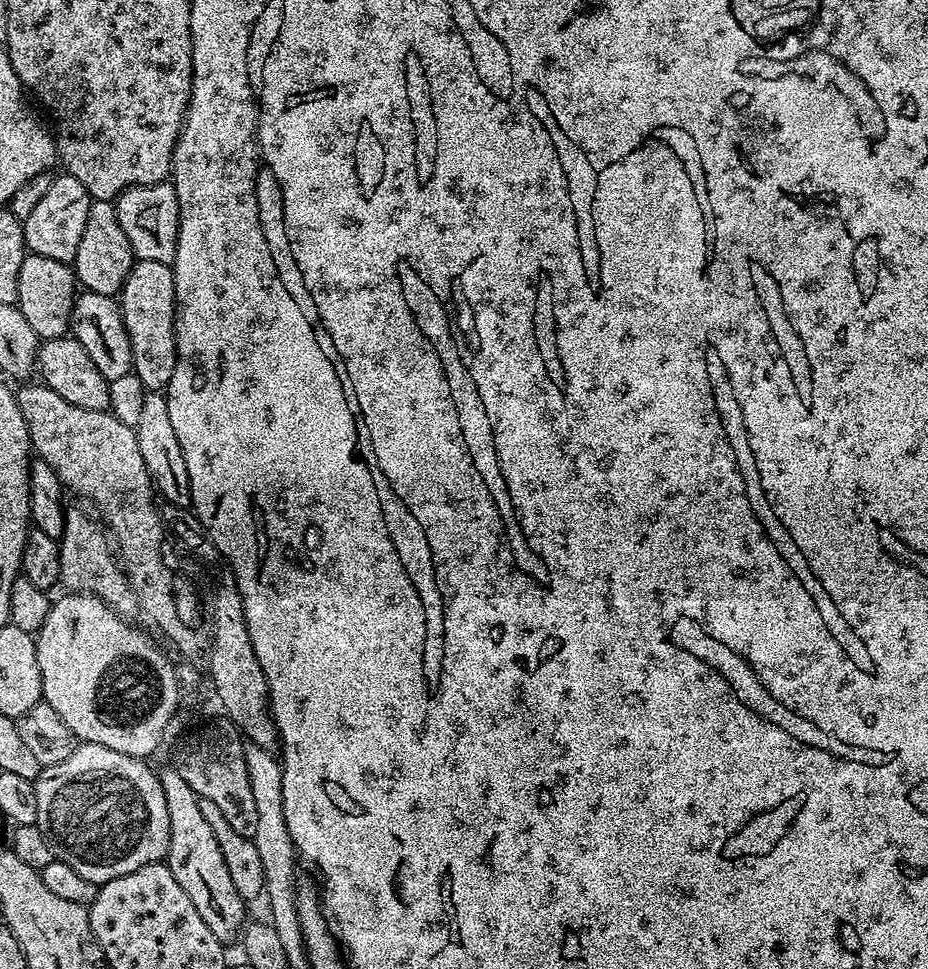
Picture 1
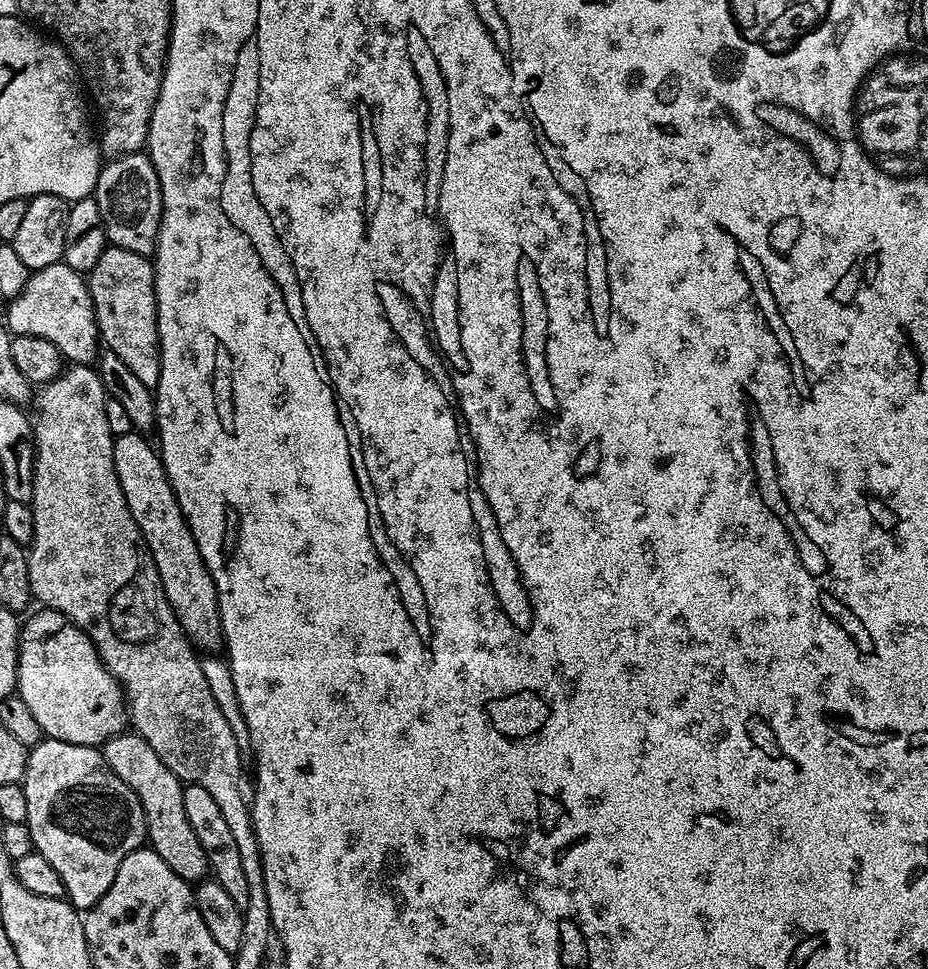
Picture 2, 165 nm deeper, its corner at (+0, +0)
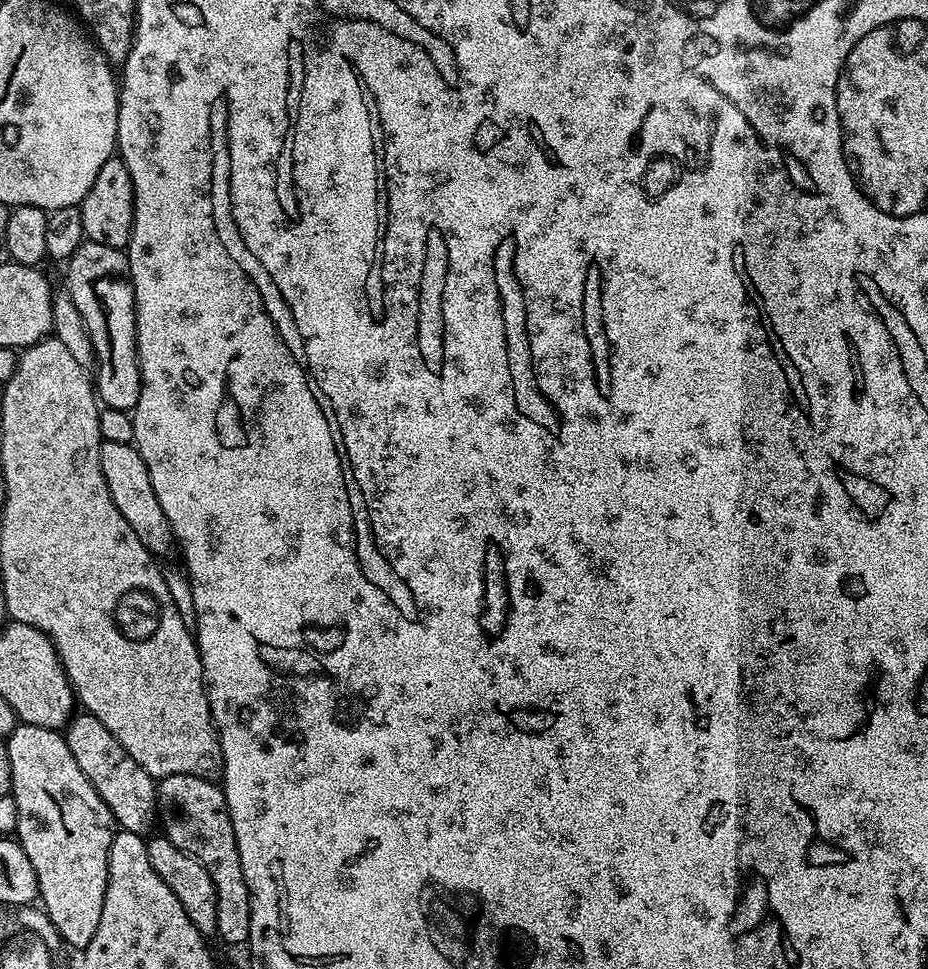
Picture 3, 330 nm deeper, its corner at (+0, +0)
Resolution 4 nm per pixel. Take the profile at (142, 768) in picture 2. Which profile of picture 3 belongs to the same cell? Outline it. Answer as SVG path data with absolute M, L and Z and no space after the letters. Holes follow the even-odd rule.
M87 714L73 715L66 725L63 733L66 746L70 746L70 754L74 754L74 762L82 769L82 774L90 778L94 790L110 806L110 814L115 818L117 825L125 832L133 832L139 836L147 837L153 831L158 820L156 810L156 785L157 781L126 750L122 750L122 742L98 722L98 718Z

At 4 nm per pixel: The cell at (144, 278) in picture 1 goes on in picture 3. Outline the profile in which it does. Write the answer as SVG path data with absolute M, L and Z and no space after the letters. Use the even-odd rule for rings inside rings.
M85 239L66 262L66 268L68 268L66 290L70 298L74 298L74 306L78 306L82 322L86 322L86 330L96 351L94 360L98 368L100 364L100 373L95 373L94 376L94 387L99 403L105 408L131 413L138 402L142 378L140 359L136 353L136 299L132 289L132 275L128 273L128 257L121 249L102 246L98 242Z

